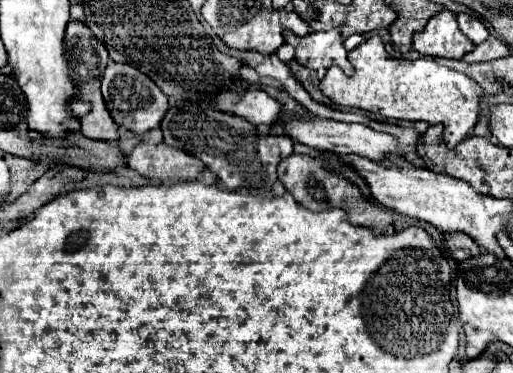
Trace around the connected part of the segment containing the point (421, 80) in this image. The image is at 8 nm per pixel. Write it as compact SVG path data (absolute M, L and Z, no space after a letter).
M379 35L369 37L347 57L355 67L355 73L351 77L347 77L339 67L331 67L321 79L321 91L331 101L345 107L381 113L387 119L427 121L429 125L441 123L445 125L443 139L449 149L461 143L477 125L479 105L485 97L485 91L465 73L447 69L429 57L417 61L395 59L385 51L385 45Z

